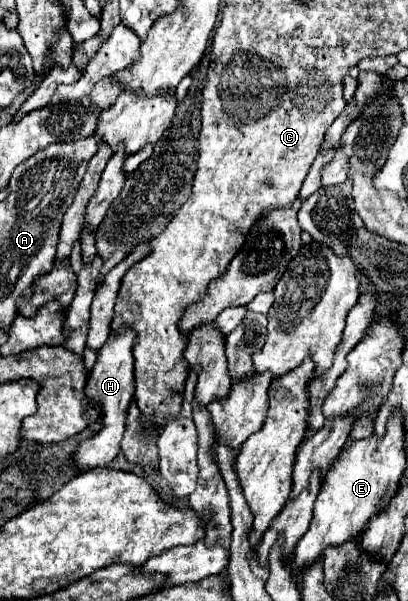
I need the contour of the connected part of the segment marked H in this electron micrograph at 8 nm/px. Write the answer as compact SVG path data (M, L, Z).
M123 326L123 328L117 330L115 336L109 336L107 342L97 352L97 362L95 362L95 366L91 370L91 376L89 376L89 382L87 382L87 398L91 398L101 408L103 430L99 434L95 434L93 438L85 440L77 448L77 454L75 454L73 460L81 470L107 466L119 454L119 444L121 444L123 430L125 430L127 408L129 408L129 404L133 400L133 392L135 392L133 354L131 354L135 342L137 342L135 330Z

